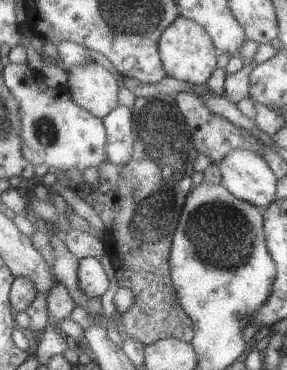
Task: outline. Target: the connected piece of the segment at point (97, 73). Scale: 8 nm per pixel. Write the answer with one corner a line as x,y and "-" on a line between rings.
94,62
72,67
66,72
66,89
71,91
77,105
92,111
94,116
104,120
120,106
119,95
123,85
106,67

